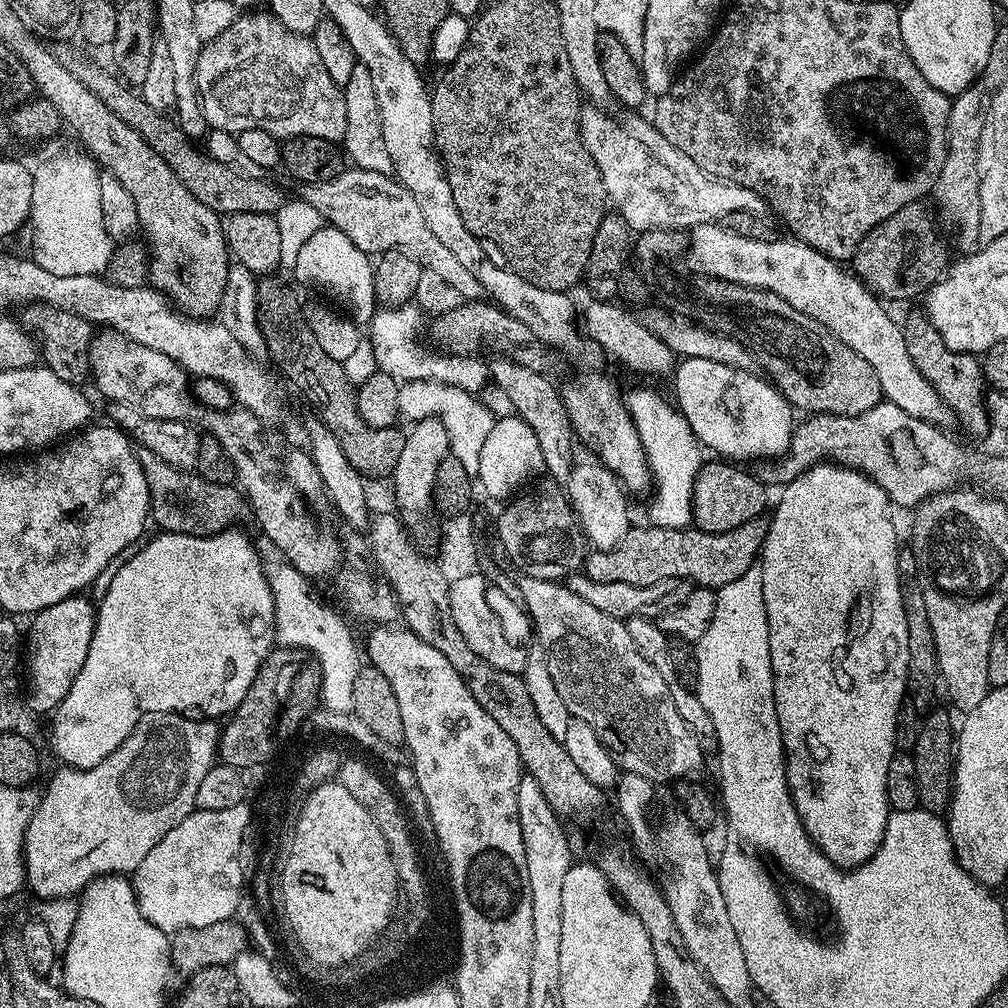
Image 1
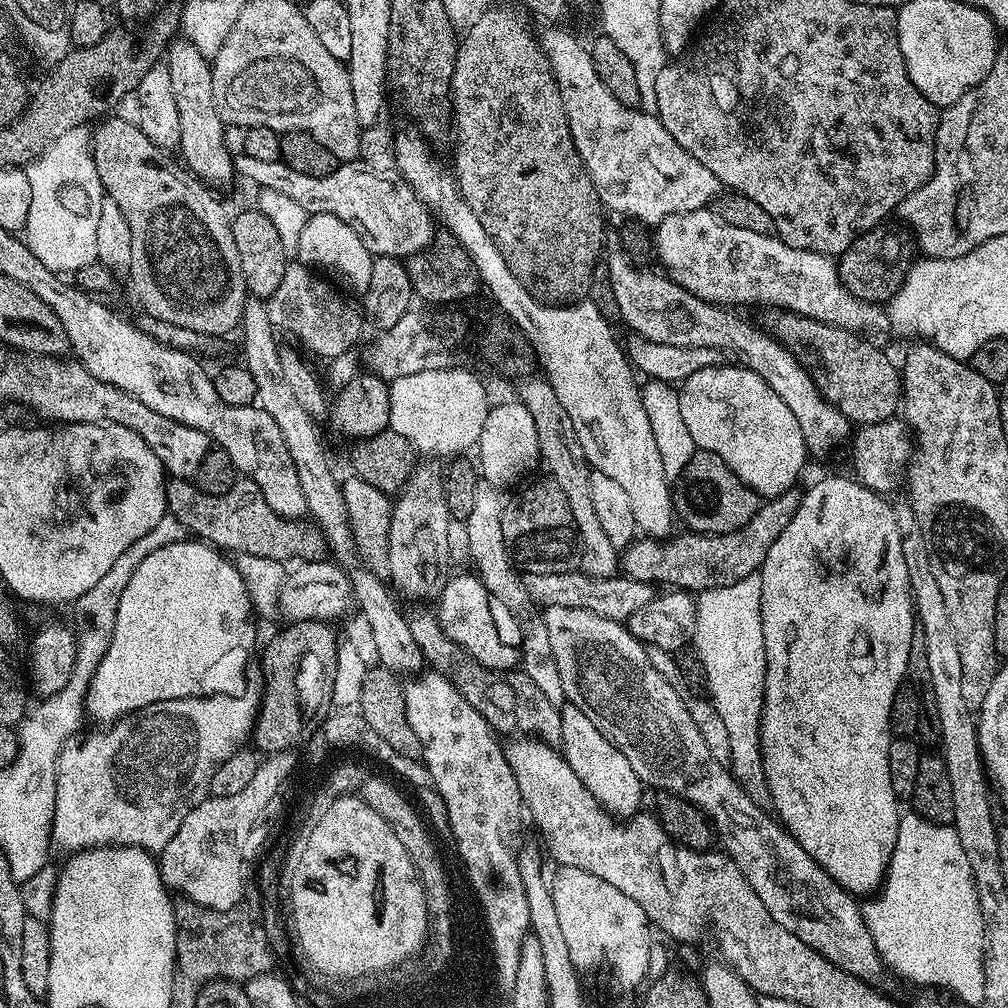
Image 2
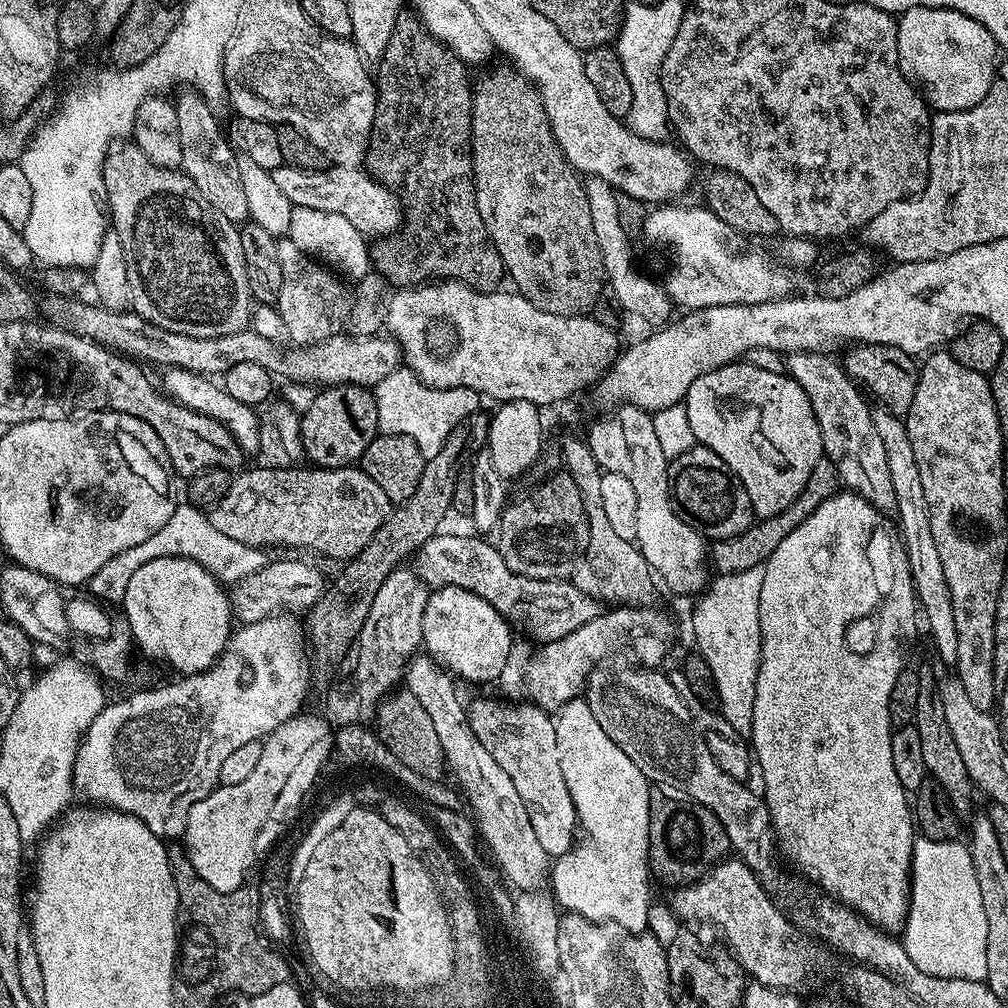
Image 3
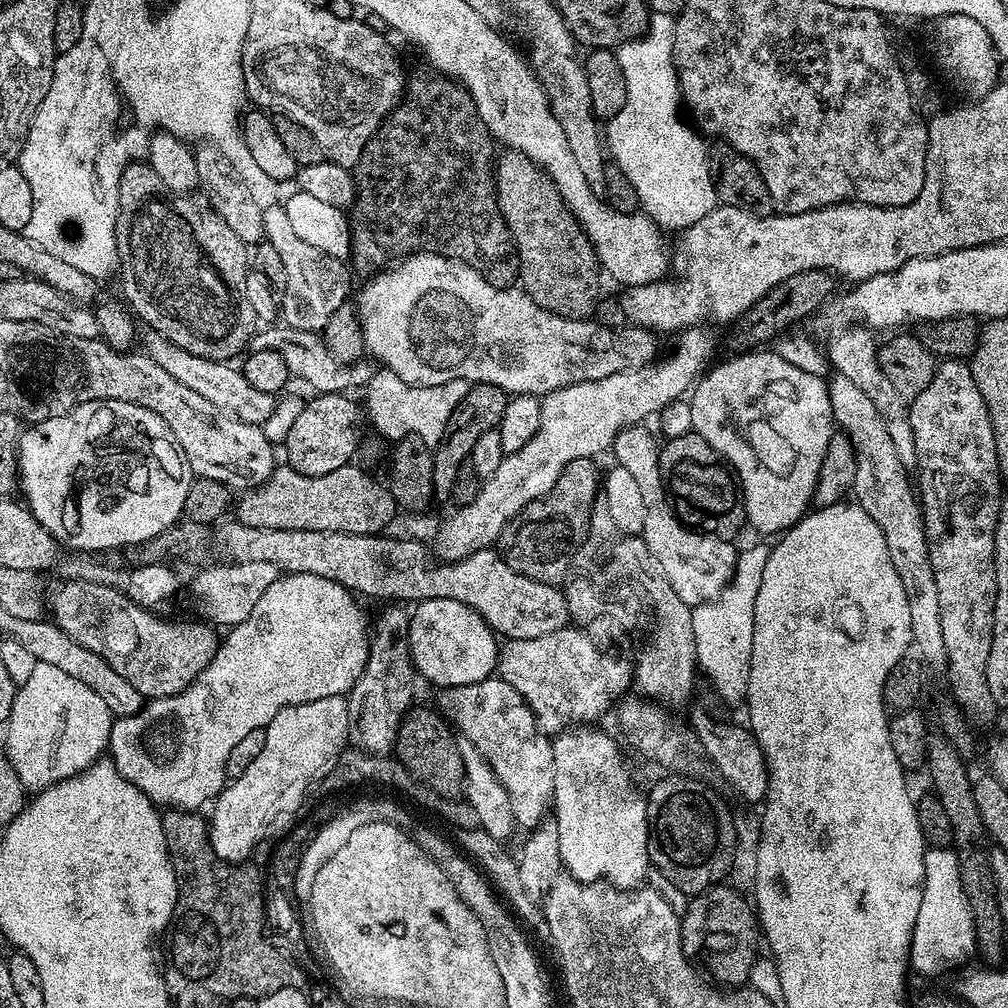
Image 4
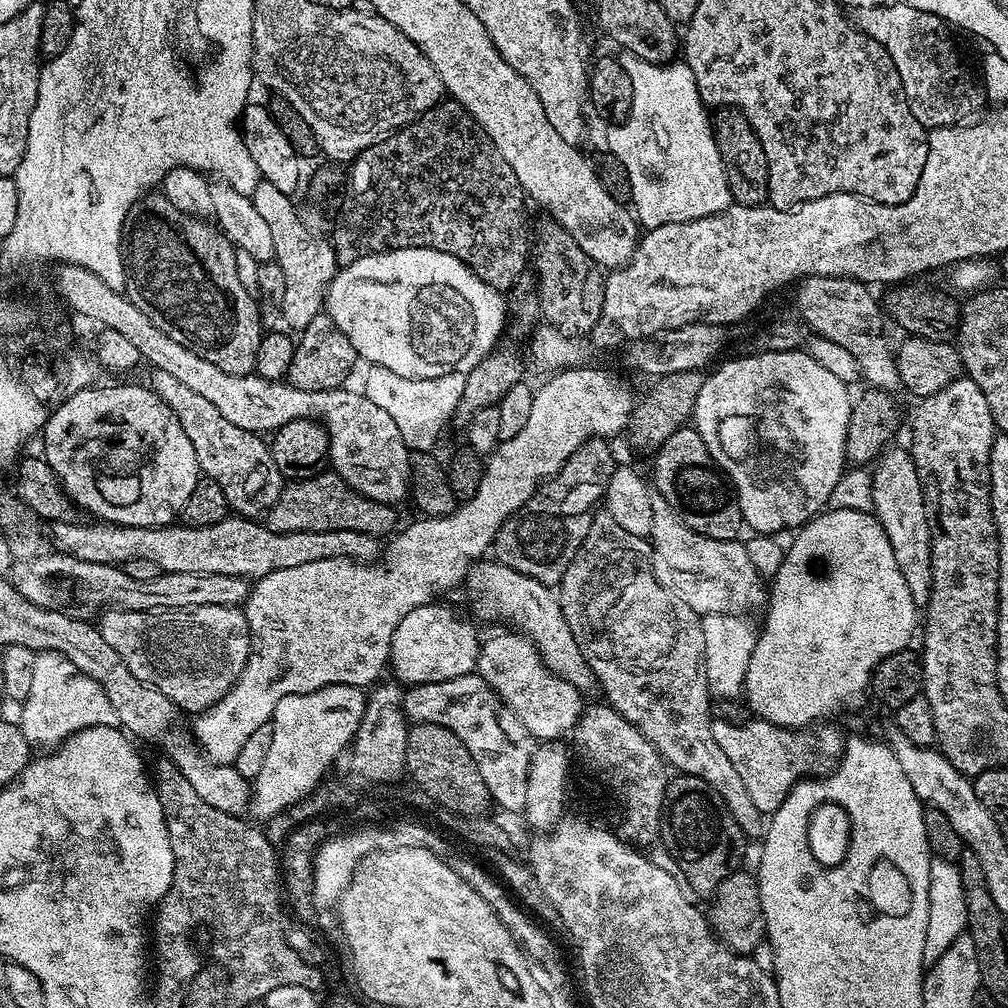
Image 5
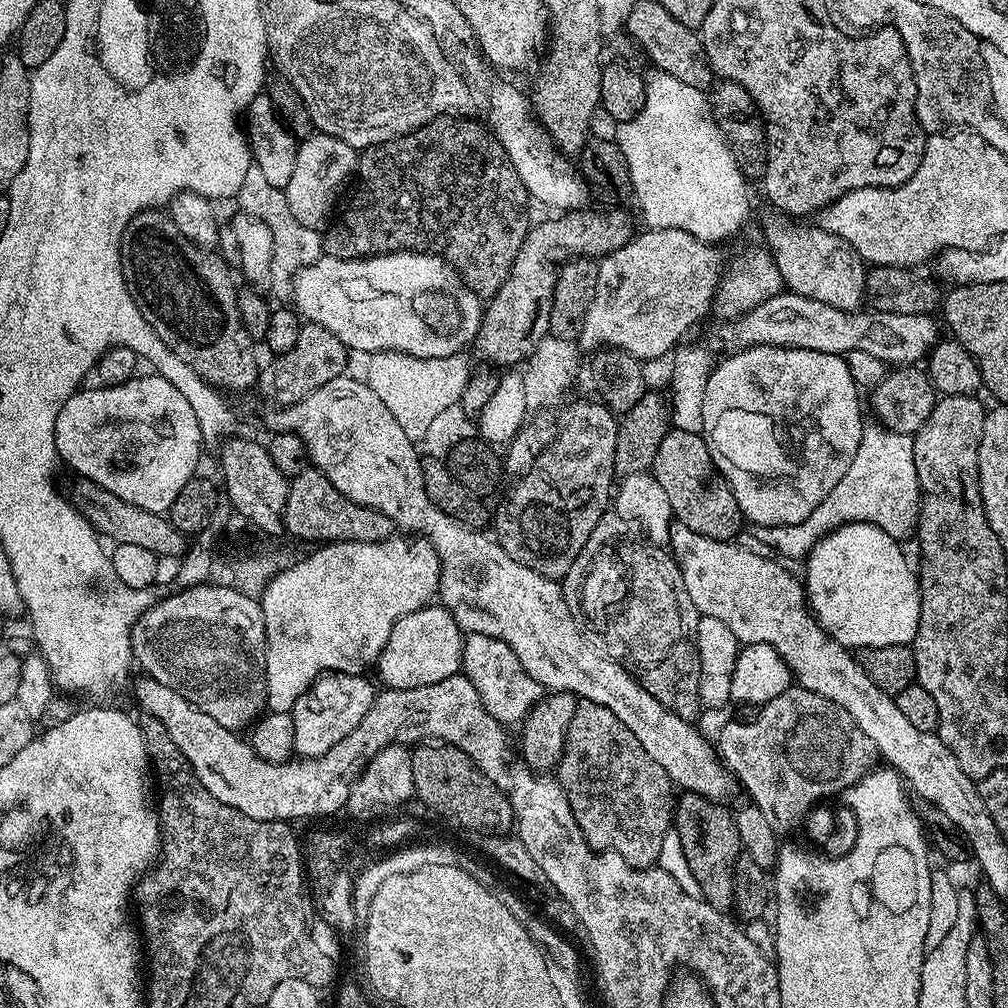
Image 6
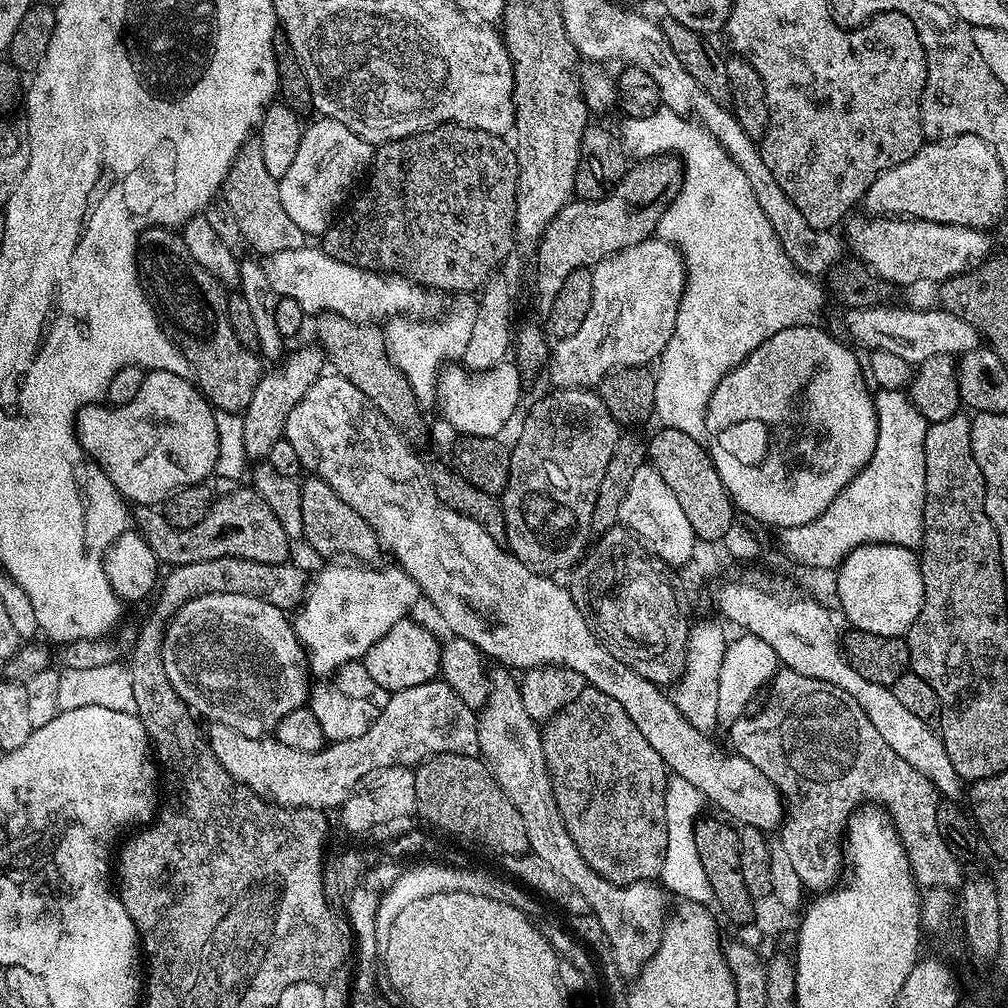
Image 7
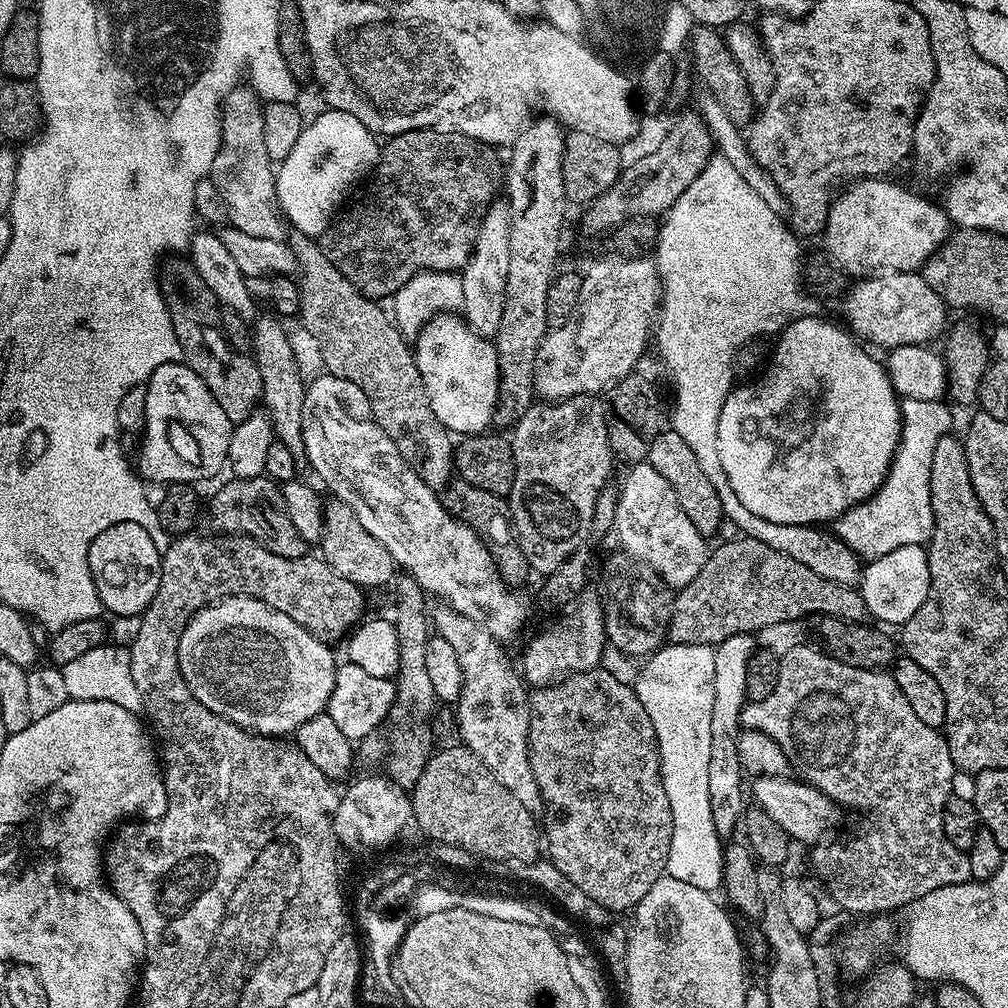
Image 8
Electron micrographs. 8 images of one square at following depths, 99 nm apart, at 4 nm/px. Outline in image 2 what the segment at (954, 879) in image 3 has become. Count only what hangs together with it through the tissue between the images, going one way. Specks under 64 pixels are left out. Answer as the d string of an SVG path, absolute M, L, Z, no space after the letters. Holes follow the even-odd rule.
M914 810L905 811L900 818L898 842L888 863L884 883L875 895L863 901L862 911L881 961L887 967L889 964L902 979L912 984L925 984L928 990L953 992L964 1004L983 1005L982 910L978 906L978 890L974 886L974 874L970 874L966 850L962 850L962 842L958 842L958 834L951 824L935 824Z

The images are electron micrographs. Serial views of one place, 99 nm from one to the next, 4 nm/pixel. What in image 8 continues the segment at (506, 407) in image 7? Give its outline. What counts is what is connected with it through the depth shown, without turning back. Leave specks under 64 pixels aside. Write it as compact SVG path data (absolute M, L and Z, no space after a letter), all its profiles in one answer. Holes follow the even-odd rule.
M441 314L421 329L414 342L416 365L422 374L426 394L430 398L430 407L438 414L438 422L446 426L449 432L461 437L475 436L489 431L496 418L496 403L500 397L500 367L495 343L478 335L473 328L466 326L465 321L456 314Z

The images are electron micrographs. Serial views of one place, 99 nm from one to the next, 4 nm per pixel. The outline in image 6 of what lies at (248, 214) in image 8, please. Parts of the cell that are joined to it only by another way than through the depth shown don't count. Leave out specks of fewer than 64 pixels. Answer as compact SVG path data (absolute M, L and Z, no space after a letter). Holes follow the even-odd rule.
M256 167L246 170L246 179L242 181L240 193L234 197L239 211L258 218L270 228L270 234L274 234L274 262L273 273L280 272L285 278L296 275L300 269L310 266L315 260L319 260L324 252L324 241L321 233L310 226L304 226L290 210L290 202L286 202L286 194L283 188L270 186L270 181L262 175L262 170Z

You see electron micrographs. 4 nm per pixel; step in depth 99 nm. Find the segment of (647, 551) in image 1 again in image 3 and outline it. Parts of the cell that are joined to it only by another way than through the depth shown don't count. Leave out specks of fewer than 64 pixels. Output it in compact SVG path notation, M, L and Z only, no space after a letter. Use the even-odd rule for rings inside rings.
M822 458L818 462L818 466L814 466L802 494L798 494L798 498L794 498L794 502L790 502L790 506L786 506L786 510L774 514L774 518L757 519L745 532L734 538L715 541L710 548L711 567L717 573L723 574L750 570L758 564L763 564L770 558L770 554L774 554L774 550L778 550L778 542L782 542L782 538L787 538L793 530L798 530L798 526L802 522L806 522L806 518L810 518L810 514L814 514L814 510L818 510L818 506L822 506L822 502L826 502L826 498L836 495L837 491L836 468L829 460Z

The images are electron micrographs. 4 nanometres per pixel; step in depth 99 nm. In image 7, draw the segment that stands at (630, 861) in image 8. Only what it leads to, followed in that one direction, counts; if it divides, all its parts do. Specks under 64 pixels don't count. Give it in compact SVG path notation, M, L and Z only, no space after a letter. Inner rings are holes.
M586 686L578 699L543 725L540 737L554 798L566 830L570 830L570 838L574 838L574 846L578 846L578 854L586 858L598 875L614 884L655 881L666 858L666 790L670 773L658 750L642 738L642 730L634 726L630 714L626 714L626 710L622 710L621 704L614 702L610 694Z

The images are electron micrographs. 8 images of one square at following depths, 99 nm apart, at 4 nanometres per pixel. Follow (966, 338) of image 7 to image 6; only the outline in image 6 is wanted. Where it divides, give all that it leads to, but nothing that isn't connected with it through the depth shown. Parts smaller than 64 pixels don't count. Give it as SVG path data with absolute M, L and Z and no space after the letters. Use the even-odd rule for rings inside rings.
M781 290L777 296L763 300L742 316L720 322L708 336L707 345L718 354L741 352L743 348L754 346L782 346L783 348L801 348L802 350L822 350L826 354L844 356L850 350L866 350L866 354L874 354L874 358L883 360L888 366L912 366L923 361L938 342L936 324L928 314L886 314L871 310L847 312L834 306L826 306L826 302L814 302L797 292Z

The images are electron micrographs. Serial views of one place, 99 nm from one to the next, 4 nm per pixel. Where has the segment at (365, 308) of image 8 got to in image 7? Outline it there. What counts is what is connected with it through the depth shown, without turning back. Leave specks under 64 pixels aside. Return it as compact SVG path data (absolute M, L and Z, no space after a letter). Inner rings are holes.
M332 312L317 315L315 320L319 347L323 348L327 363L336 367L333 368L335 375L354 382L354 386L358 386L358 390L374 402L377 410L391 424L405 426L410 423L416 416L418 403L410 382L387 354L383 331L375 323L360 324L350 318L335 316Z

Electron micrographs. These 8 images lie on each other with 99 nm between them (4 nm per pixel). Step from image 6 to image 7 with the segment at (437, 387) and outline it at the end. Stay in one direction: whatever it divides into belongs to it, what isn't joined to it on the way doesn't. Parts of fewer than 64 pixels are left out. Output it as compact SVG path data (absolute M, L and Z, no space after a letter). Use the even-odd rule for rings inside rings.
M459 293L454 308L440 322L413 322L407 317L393 317L384 326L384 345L395 366L410 382L417 403L432 406L436 401L436 388L443 365L459 361L470 342L477 318L479 299L473 293Z

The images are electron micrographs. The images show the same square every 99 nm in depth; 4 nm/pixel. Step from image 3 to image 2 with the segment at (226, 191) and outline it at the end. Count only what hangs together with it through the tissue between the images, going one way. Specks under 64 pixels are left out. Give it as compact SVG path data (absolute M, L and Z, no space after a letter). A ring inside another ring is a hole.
M176 38L168 45L166 63L170 70L170 83L174 90L174 102L178 106L178 122L181 125L179 159L185 168L209 186L228 184L234 180L234 152L224 141L226 125L214 106L214 82L212 65L194 46L183 38Z

